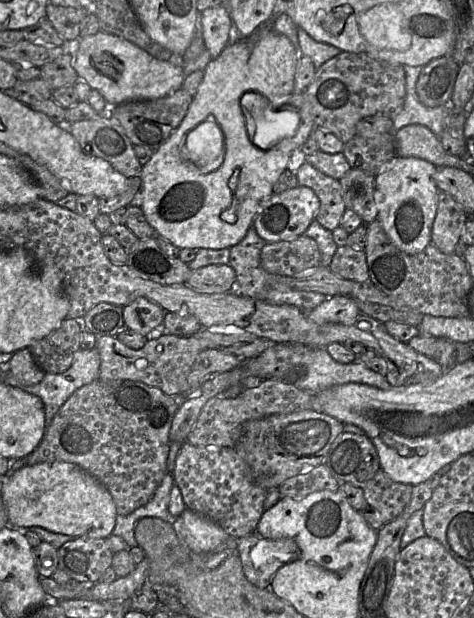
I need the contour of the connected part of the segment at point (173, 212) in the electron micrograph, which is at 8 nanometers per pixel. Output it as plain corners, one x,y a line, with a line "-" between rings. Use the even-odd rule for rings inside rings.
232,21
232,33
235,35
235,39
230,42
221,52
221,54
212,59
206,68
204,69
203,79
200,83
197,93
192,99
192,102
188,108
188,111
176,128
176,130
170,135
168,140
152,155
151,159
143,166
141,171
141,191
137,203
131,205
139,205
146,217
147,222
155,230
155,234
164,237
173,245
180,249
230,249
237,245
247,234
249,228
253,224
253,220
257,215
261,205
273,194
273,185
279,178
279,176
288,169
289,158
292,152
287,152
279,149
262,150
256,147
249,138
246,118
244,115
245,100
247,97
256,97
261,99
267,107
272,109
279,109
280,107
289,103
290,96
294,92
294,80
297,61
299,59
298,49
292,44
292,42
284,35
276,33
274,30
258,31
247,37
239,37
237,30
-
224,150
224,157
222,163
211,172
204,172
204,168
212,165
218,160

